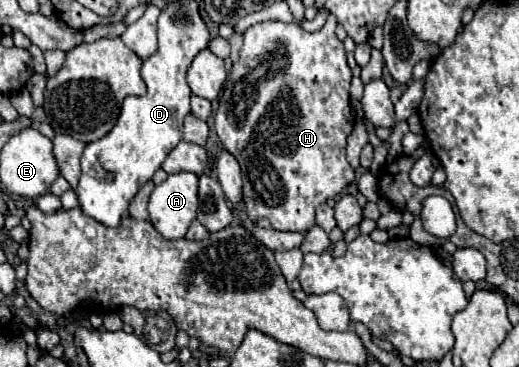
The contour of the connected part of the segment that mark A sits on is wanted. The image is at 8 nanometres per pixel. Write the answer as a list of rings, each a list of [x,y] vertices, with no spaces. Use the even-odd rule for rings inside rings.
[[[191,172],[171,174],[163,184],[155,186],[155,190],[153,190],[151,198],[149,198],[151,224],[167,240],[183,238],[187,234],[189,224],[197,216],[197,204],[199,204],[199,200],[197,200],[197,176],[191,174]]]

